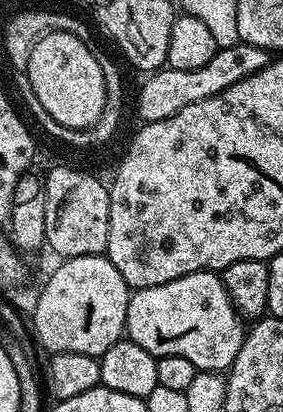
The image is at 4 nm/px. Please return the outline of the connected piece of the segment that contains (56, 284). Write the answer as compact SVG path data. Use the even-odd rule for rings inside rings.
M92 254L91 256L79 256L78 258L66 258L53 270L53 275L45 282L45 287L40 287L40 294L38 296L38 307L35 308L31 315L33 321L33 328L31 330L34 334L37 333L37 338L46 346L46 351L49 352L83 352L83 356L91 356L92 358L100 358L102 354L107 352L107 348L111 348L115 343L122 341L125 334L125 321L127 320L127 304L129 303L129 295L131 288L123 280L123 276L119 276L119 268L115 268L115 264L111 264L111 260L107 256L100 254Z

